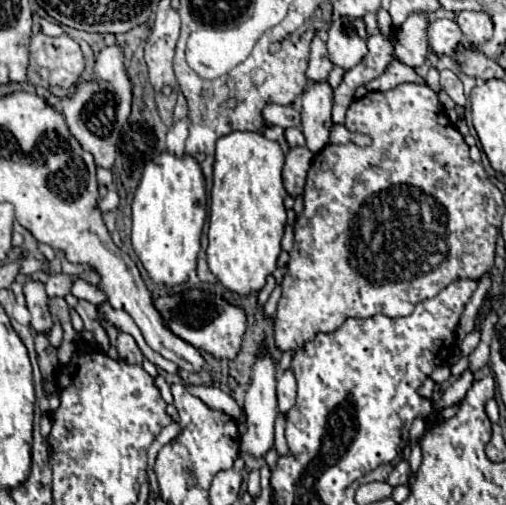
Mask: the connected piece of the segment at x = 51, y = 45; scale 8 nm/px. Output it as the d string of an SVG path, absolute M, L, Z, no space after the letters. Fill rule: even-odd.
M37 32L31 36L29 46L29 70L27 70L27 82L33 86L61 86L61 88L73 88L79 76L85 70L85 58L81 54L79 44L69 38L67 34L61 34L57 38L45 36L43 32Z

